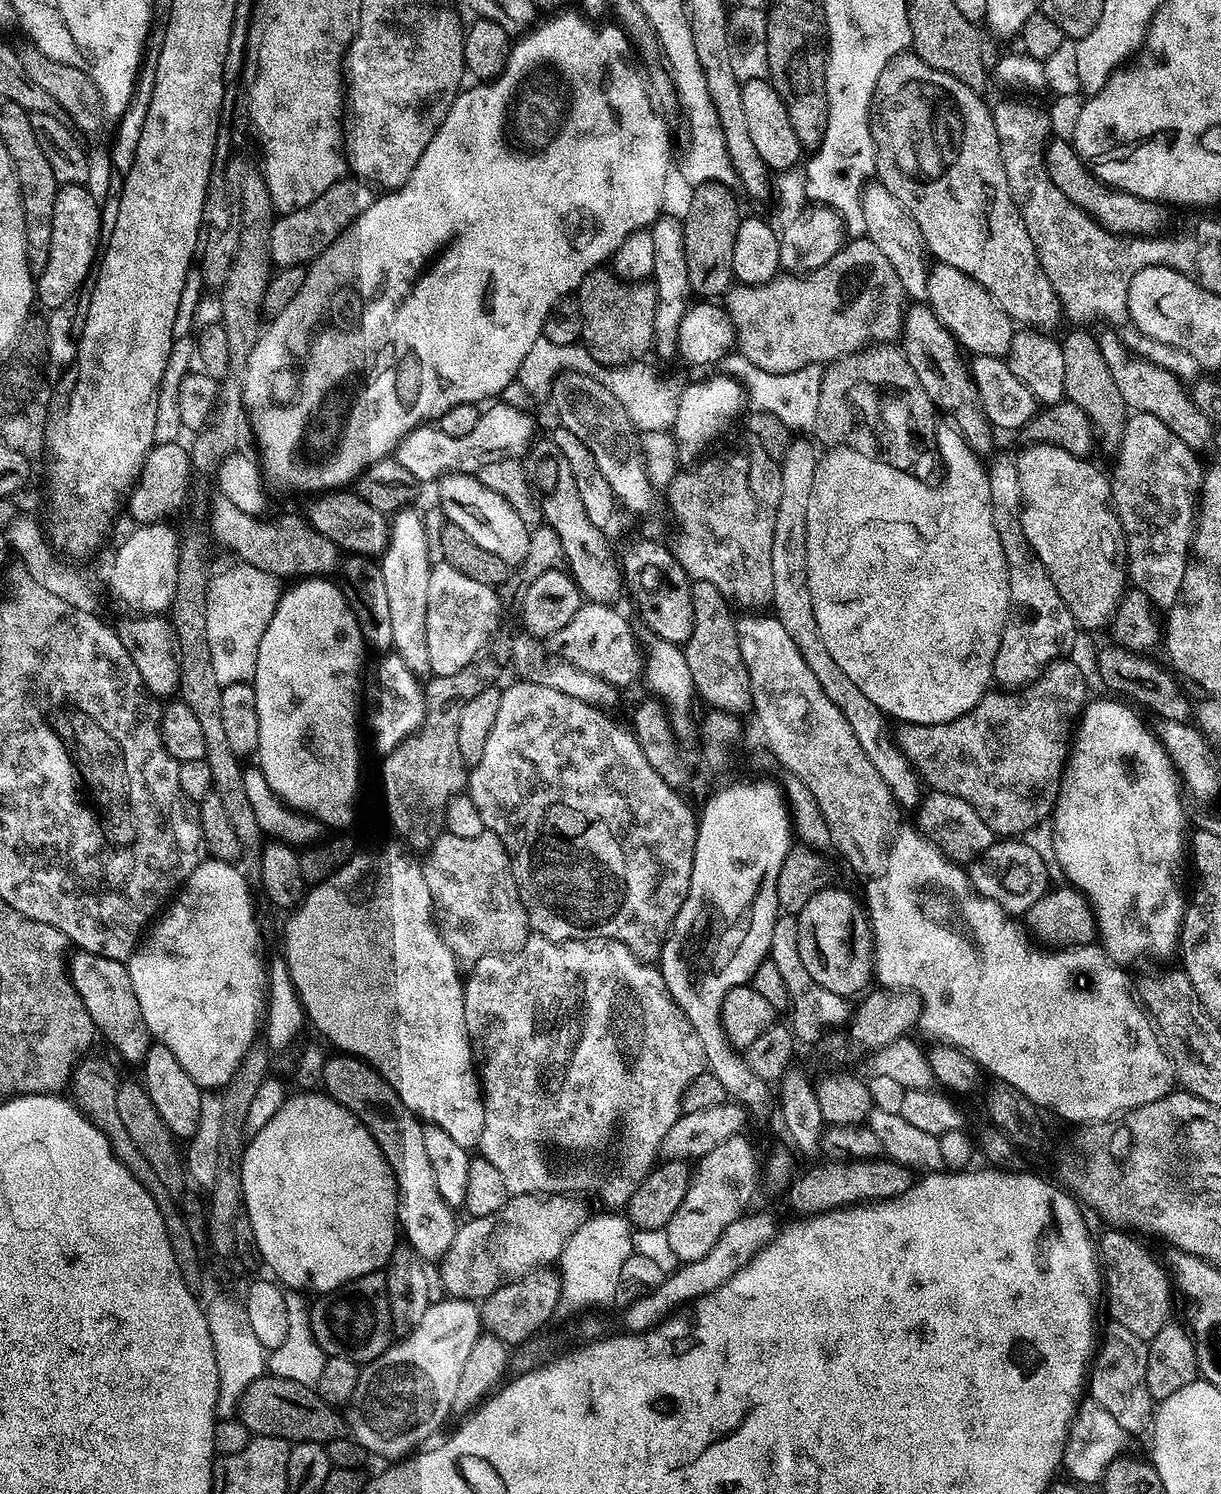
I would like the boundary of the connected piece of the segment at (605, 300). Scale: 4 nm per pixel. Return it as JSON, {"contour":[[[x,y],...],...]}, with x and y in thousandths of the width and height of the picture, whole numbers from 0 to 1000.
{"contour":[[[489,181],[475,189],[473,200],[477,207],[477,228],[486,236],[499,238],[502,244],[509,245],[527,242],[527,236],[535,235],[536,189],[512,189],[500,181]]]}

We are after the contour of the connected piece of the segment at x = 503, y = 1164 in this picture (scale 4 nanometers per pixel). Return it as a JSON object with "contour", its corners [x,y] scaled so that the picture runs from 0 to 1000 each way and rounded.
{"contour":[[[436,625],[433,626],[432,631],[423,637],[391,641],[391,644],[382,649],[382,655],[380,656],[380,673],[382,673],[382,681],[378,683],[378,688],[383,695],[387,697],[387,709],[393,722],[393,727],[396,735],[396,753],[395,754],[395,762],[391,766],[392,773],[396,774],[398,778],[401,778],[407,782],[410,784],[411,788],[414,788],[414,794],[417,799],[420,801],[444,799],[451,802],[453,801],[479,798],[482,801],[489,801],[495,806],[494,807],[495,809],[510,809],[518,803],[518,800],[523,797],[523,794],[526,794],[527,789],[537,781],[539,774],[541,773],[543,762],[545,762],[549,755],[555,751],[559,746],[559,742],[561,741],[560,731],[565,727],[565,724],[568,724],[568,722],[572,722],[572,719],[575,719],[578,716],[575,697],[572,697],[572,692],[568,689],[568,687],[565,687],[562,679],[550,670],[550,666],[547,664],[547,661],[542,655],[540,647],[523,642],[514,634],[505,629],[483,628],[482,629],[461,629],[459,632],[455,632],[450,628]]]}

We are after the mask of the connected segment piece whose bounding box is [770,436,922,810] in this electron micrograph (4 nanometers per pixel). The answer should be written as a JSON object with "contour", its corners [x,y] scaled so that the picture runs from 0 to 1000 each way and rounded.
{"contour":[[[654,292],[645,298],[639,311],[640,319],[640,333],[638,334],[638,344],[635,347],[634,355],[634,387],[631,390],[632,394],[632,404],[634,411],[644,419],[644,424],[650,427],[650,432],[654,432],[654,438],[660,440],[660,446],[663,446],[667,454],[670,454],[670,459],[676,462],[676,467],[690,475],[693,483],[696,483],[696,489],[699,489],[699,494],[703,494],[703,499],[709,502],[709,507],[716,510],[716,515],[722,518],[722,523],[729,529],[729,531],[734,535],[738,541],[749,541],[754,537],[753,525],[755,520],[744,509],[742,505],[735,497],[735,493],[727,493],[728,480],[725,479],[699,456],[690,450],[690,446],[683,443],[680,435],[676,435],[676,430],[670,420],[667,411],[667,403],[663,398],[663,390],[661,384],[660,369],[660,346],[663,344],[663,339],[666,332],[667,317],[668,317],[671,308],[666,297],[661,293]]]}

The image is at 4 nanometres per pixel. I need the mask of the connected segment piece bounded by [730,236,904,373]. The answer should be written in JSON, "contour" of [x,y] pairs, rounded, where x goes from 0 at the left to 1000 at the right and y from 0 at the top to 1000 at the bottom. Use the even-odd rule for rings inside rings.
{"contour":[[[699,159],[692,161],[679,175],[664,180],[659,184],[661,186],[654,185],[656,184],[637,183],[629,189],[600,191],[599,195],[626,195],[622,201],[616,198],[616,238],[612,240],[616,244],[631,250],[650,250],[665,244],[673,245],[675,240],[704,232],[716,222],[709,221],[709,218],[716,220],[717,216],[719,221],[717,227],[719,230],[731,230],[738,226],[740,219],[737,215],[739,192],[732,184],[731,178],[727,178],[724,171],[711,159]],[[699,179],[703,183],[706,183],[701,186],[711,186],[708,191],[708,201],[711,195],[713,203],[708,202],[708,205],[714,207],[714,213],[704,213],[703,210],[696,212],[690,210],[693,207],[686,207],[690,203],[690,195],[685,195],[686,186],[698,186],[699,183],[696,183],[696,181]]]}

